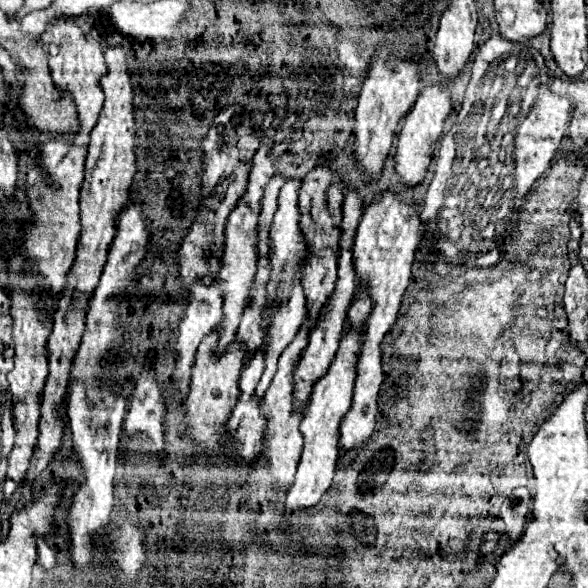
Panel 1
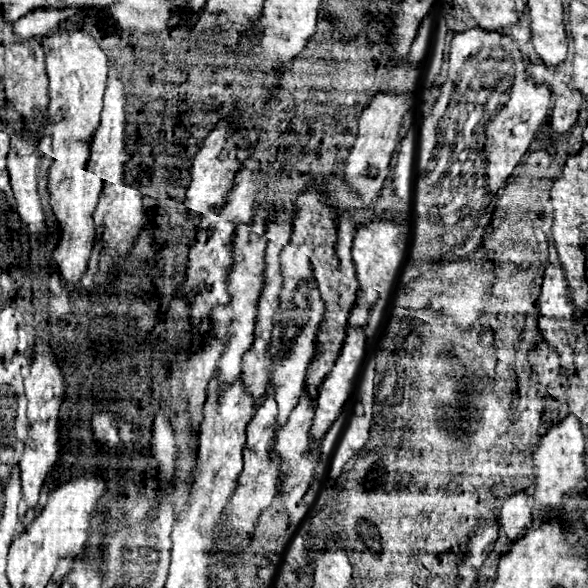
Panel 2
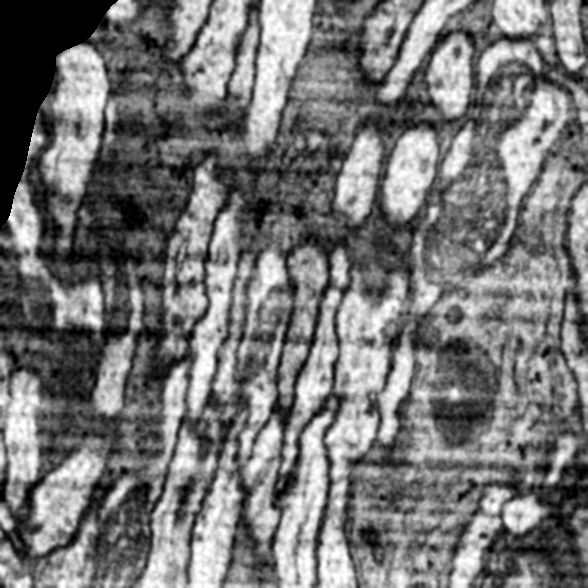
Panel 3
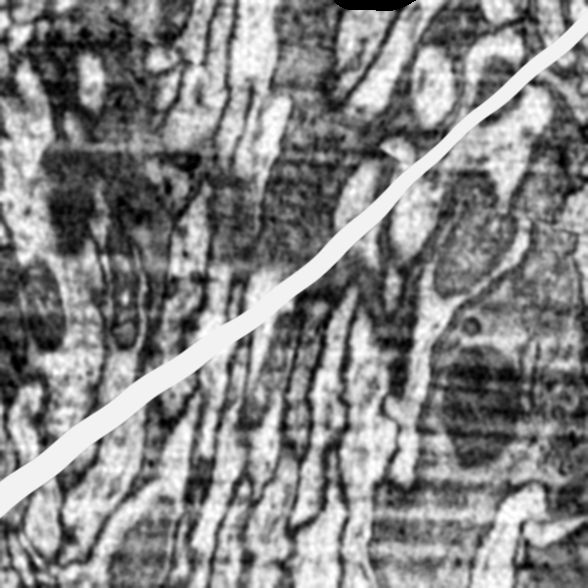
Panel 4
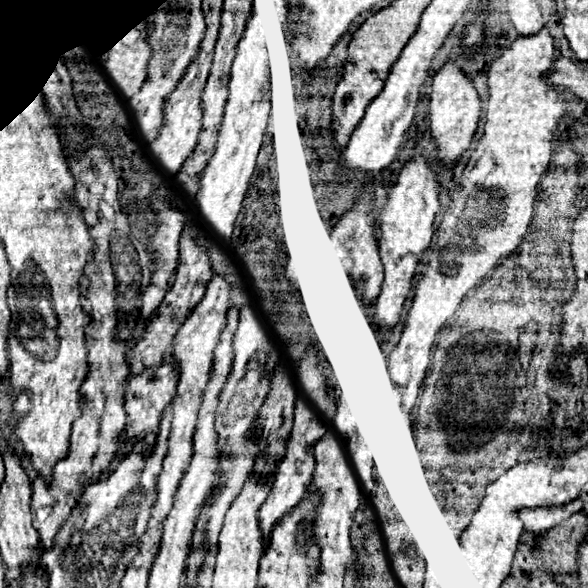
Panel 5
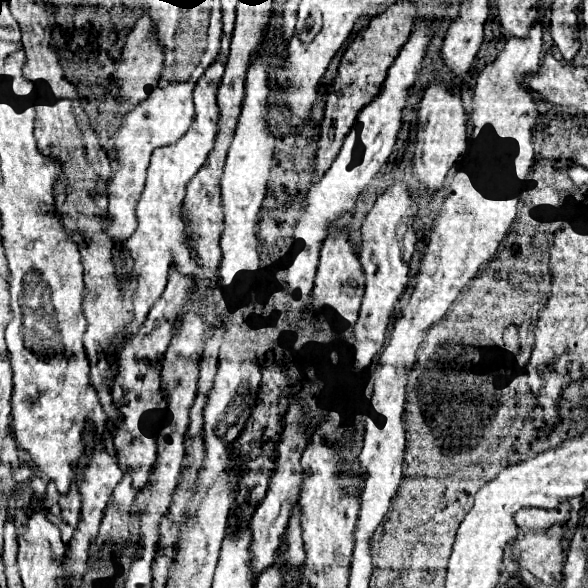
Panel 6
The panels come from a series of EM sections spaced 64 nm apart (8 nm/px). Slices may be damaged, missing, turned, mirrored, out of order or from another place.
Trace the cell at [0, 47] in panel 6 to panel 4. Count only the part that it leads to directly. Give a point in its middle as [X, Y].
[19, 37]

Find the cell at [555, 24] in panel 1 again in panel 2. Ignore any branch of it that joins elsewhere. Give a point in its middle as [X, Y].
[550, 40]

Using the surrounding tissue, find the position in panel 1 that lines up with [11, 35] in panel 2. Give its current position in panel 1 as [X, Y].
[14, 38]

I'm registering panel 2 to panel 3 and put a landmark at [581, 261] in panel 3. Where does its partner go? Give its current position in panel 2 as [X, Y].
[560, 253]

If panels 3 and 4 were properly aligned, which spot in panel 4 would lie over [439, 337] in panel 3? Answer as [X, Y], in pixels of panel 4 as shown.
[455, 347]

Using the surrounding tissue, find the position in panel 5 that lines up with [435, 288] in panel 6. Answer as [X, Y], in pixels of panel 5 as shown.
[452, 283]

